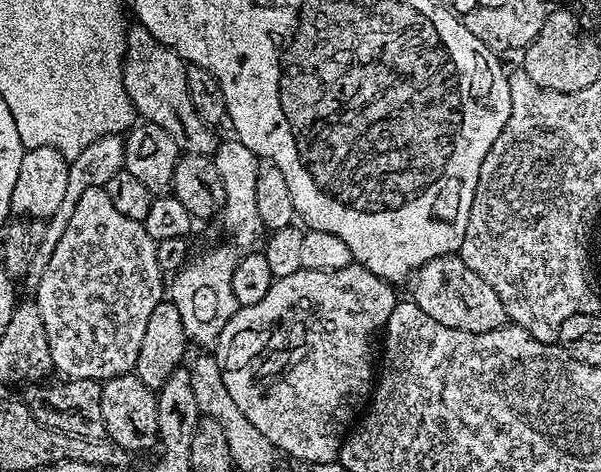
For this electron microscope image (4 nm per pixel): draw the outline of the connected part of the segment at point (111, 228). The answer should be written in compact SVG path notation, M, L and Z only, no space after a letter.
M100 185L86 188L78 201L75 200L71 208L69 221L65 225L60 239L57 240L56 247L53 248L52 255L49 256L44 271L41 273L40 283L37 285L37 295L34 298L34 304L38 307L36 315L42 324L42 332L45 335L46 350L50 357L51 368L57 374L59 372L64 376L61 378L76 383L99 383L98 381L104 383L123 378L133 372L138 344L141 342L146 320L149 318L149 313L156 307L156 304L164 299L165 294L164 274L158 269L156 263L156 244L157 242L146 237L138 221L122 218L121 214L117 213Z

